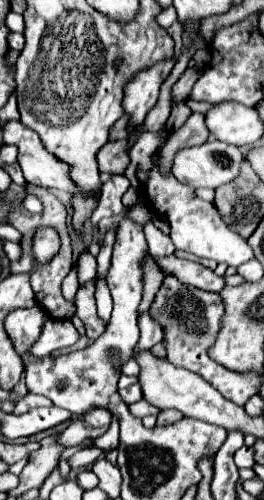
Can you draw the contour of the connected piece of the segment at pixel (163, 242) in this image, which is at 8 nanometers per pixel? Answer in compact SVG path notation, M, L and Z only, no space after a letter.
M151 222L145 226L145 238L147 238L147 244L149 244L149 254L151 256L167 256L167 254L173 254L175 246L171 242L171 238L167 234L161 234Z

